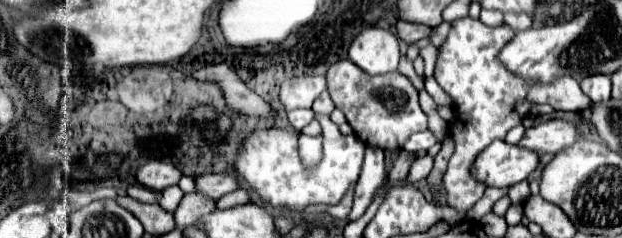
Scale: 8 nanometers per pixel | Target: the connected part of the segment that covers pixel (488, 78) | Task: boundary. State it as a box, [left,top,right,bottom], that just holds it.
[435,17,591,213]

